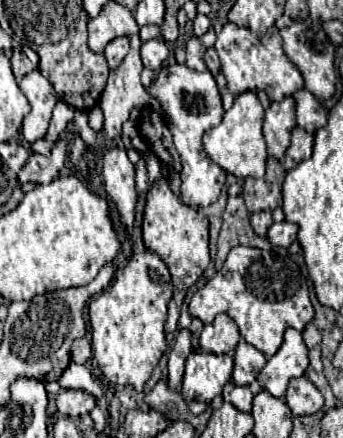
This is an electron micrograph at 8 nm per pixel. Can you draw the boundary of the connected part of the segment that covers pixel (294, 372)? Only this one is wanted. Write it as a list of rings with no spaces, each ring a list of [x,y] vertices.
[[[287,330],[285,340],[275,356],[271,356],[265,368],[259,372],[257,382],[261,390],[267,390],[275,398],[283,398],[293,378],[301,378],[307,370],[307,346],[301,332]]]

